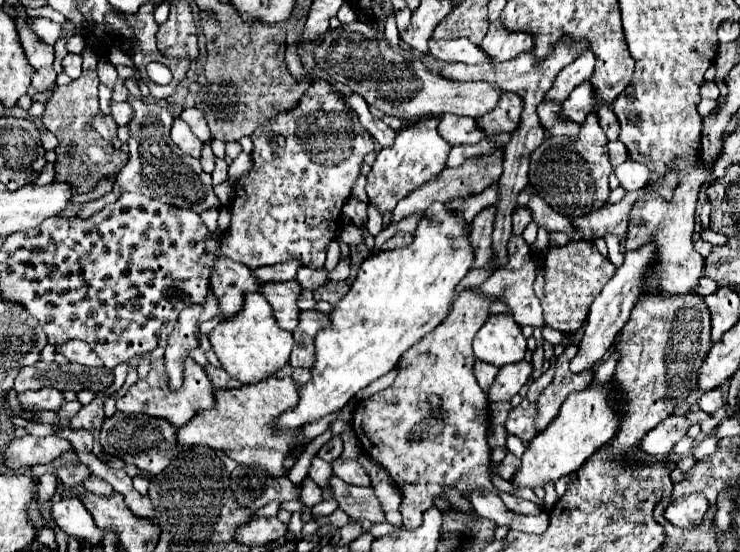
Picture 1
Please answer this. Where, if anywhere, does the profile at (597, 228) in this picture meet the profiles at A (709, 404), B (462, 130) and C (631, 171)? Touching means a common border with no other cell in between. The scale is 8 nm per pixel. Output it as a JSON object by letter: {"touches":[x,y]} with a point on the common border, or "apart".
{"A":"apart","B":"apart","C":{"touches":[634,190]}}

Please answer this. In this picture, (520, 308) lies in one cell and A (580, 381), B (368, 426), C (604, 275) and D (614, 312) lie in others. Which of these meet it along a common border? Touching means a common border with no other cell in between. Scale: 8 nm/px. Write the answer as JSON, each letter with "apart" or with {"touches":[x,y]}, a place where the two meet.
{"A":"apart","B":{"touches":[483,294]},"C":{"touches":[542,312]},"D":"apart"}

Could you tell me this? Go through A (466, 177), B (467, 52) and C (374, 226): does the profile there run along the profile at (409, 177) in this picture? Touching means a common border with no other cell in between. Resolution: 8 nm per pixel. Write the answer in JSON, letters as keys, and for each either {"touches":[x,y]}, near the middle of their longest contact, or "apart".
{"A":{"touches":[418,187]},"B":"apart","C":{"touches":[376,207]}}

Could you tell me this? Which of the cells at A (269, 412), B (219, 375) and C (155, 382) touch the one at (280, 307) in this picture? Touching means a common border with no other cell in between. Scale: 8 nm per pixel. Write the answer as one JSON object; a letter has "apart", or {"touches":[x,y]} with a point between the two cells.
{"A":"apart","B":"apart","C":"apart"}

